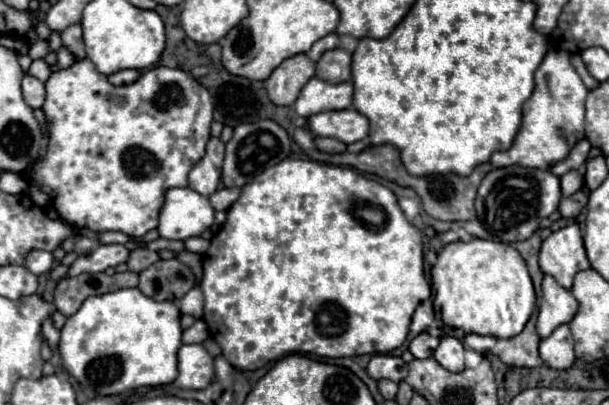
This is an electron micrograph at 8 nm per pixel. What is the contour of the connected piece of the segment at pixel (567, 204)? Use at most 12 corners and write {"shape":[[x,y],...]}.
{"shape":[[583,190],[561,200],[563,218],[577,218],[587,204]]}

